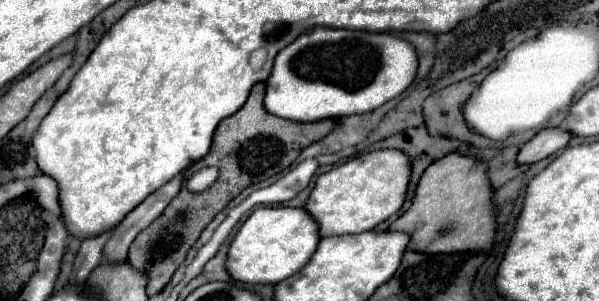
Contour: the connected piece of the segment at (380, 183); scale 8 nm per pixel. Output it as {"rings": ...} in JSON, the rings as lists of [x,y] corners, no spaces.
{"rings":[[[399,149],[371,151],[319,175],[305,209],[319,223],[321,237],[371,231],[403,207],[409,181],[411,181],[411,157],[405,151]]]}

